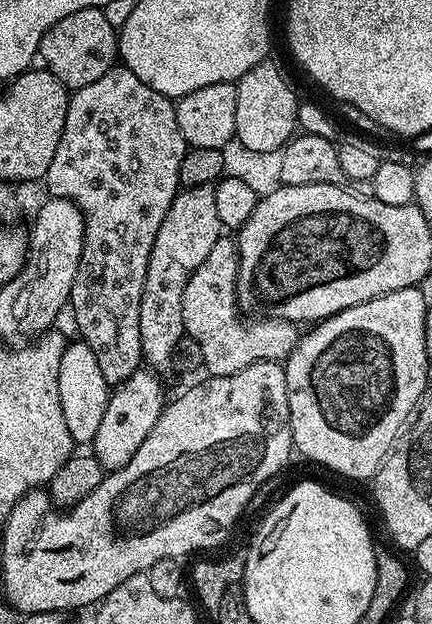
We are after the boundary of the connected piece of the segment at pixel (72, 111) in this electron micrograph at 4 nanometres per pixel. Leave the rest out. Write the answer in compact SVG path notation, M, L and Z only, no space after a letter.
M116 66L110 68L97 82L84 88L74 89L73 95L67 102L65 114L65 130L61 130L61 142L57 142L57 154L53 154L53 162L49 162L49 170L45 177L48 197L60 196L66 200L74 200L81 210L85 222L85 242L81 250L81 262L77 266L77 278L73 278L73 290L69 301L69 312L75 315L75 324L79 327L82 343L93 350L97 357L97 366L101 366L101 375L109 386L118 386L126 382L131 375L140 371L144 363L141 350L141 290L145 288L145 270L149 266L149 254L153 250L153 238L157 238L157 230L173 202L173 198L181 190L179 175L181 174L181 158L185 158L189 145L187 139L181 134L181 126L177 126L175 105L172 97L163 96L157 90L145 86L133 70Z

